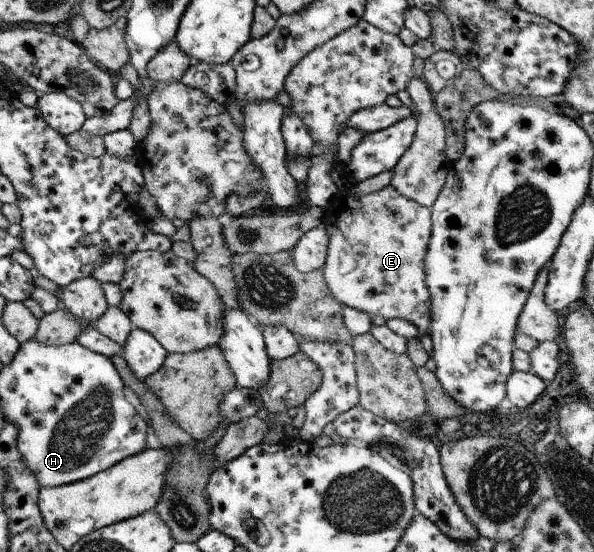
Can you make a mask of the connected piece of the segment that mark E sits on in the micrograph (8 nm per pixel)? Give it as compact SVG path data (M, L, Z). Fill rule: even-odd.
M390 184L377 192L367 195L360 194L359 197L350 198L348 194L342 194L339 190L335 197L332 199L333 206L339 206L348 202L349 205L344 207L339 212L336 212L334 208L324 209L323 225L327 230L327 234L330 236L330 241L327 245L327 259L324 265L321 267L323 275L326 277L328 287L331 290L331 294L344 306L350 306L361 312L366 312L370 317L380 315L384 319L389 320L392 318L400 318L412 322L418 329L420 329L420 335L429 335L428 325L430 325L431 317L431 293L427 288L426 274L425 274L425 257L429 248L429 241L431 236L431 210L426 206L418 203L416 200L408 199L402 195L399 191L396 191L395 187Z

